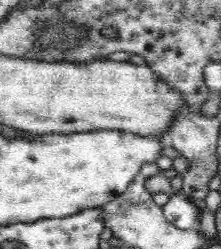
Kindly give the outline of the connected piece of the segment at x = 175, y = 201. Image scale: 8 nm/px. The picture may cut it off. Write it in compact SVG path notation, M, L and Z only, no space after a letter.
M180 191L175 193L175 195L170 195L170 197L167 204L162 207L167 221L180 230L198 229L201 223L201 216L197 205L192 203Z

